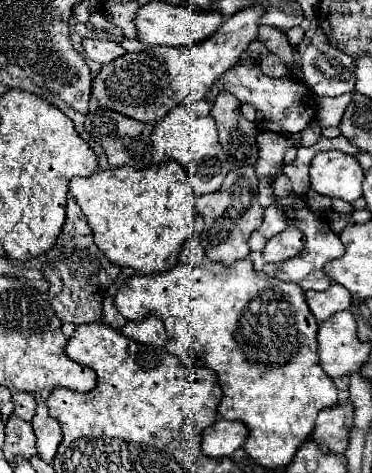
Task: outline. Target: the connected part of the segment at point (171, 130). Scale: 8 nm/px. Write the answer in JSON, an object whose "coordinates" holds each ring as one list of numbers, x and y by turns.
{"coordinates":[[174,108,164,120,160,120,152,132,152,162,162,164,168,160,180,162,190,176,198,176,206,180,206,194,218,192,230,170,230,162,216,136,214,118,212,116,204,116,204,118,188,116,188,112,178,110,178,108]]}

